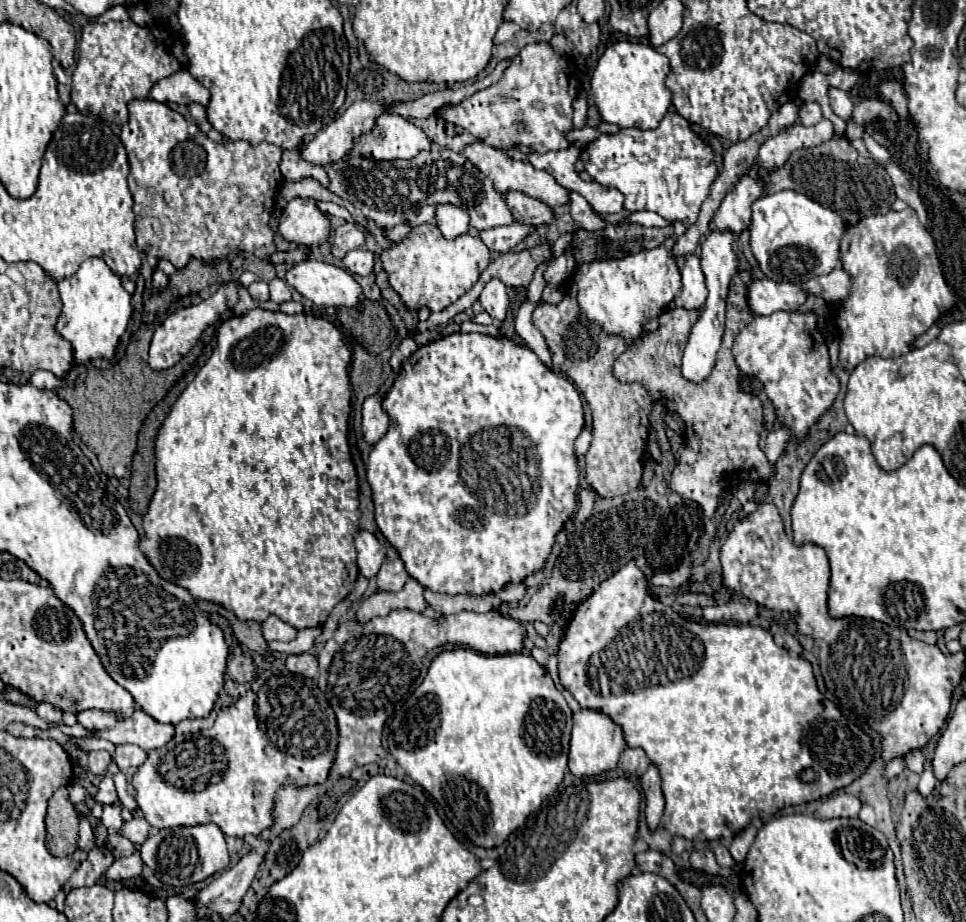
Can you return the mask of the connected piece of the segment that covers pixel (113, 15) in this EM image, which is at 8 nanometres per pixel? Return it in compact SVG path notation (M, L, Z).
M113 6L109 8L105 14L101 14L99 18L95 18L95 22L109 22L109 20L125 20L129 18L129 12L125 6Z

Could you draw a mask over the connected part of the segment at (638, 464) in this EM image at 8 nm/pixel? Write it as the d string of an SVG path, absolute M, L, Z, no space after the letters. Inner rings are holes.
M565 296L559 304L541 302L533 310L533 324L547 340L547 346L553 354L553 366L557 366L565 376L573 380L591 408L593 440L589 452L585 454L587 482L605 498L635 490L643 474L641 458L653 400L641 384L619 384L611 374L613 362L619 358L619 354L625 352L623 340L619 336L605 334L597 324L581 318L577 302L571 296Z

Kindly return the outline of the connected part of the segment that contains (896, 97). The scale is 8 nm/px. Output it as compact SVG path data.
M883 80L883 82L879 82L879 92L883 94L883 98L887 102L893 104L893 108L897 110L897 114L899 114L901 120L909 118L907 96L905 96L905 90L903 90L903 86L899 82L895 82L895 80Z

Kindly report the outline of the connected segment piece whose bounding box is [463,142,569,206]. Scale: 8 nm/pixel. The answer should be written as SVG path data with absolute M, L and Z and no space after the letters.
M475 142L475 144L467 146L463 154L493 182L495 190L501 192L501 194L507 194L507 192L511 192L511 190L517 190L517 192L525 192L525 194L529 194L529 196L533 196L533 198L543 200L543 202L549 204L549 206L569 204L569 190L565 190L563 186L559 186L551 174L533 168L529 162L513 160L513 158L509 158L507 154L503 154L501 150L497 150L497 148L493 148L493 146L487 146L485 142Z

